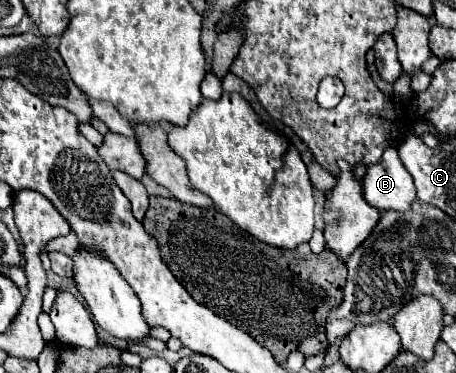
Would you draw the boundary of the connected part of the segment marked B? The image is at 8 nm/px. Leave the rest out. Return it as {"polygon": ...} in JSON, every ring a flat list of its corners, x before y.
{"polygon":[[387,147,381,161,371,165,363,177,365,201,381,211,397,209,409,211,415,199,415,185,411,173,403,167,397,147]]}

